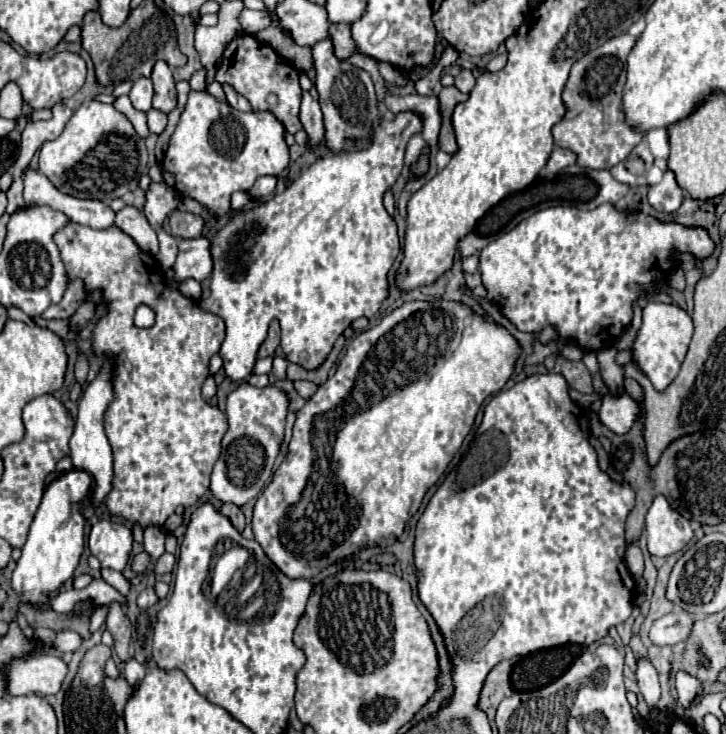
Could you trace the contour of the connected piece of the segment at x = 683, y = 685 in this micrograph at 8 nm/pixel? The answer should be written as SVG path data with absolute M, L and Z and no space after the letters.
M684 672L676 674L676 688L678 688L678 702L684 708L690 708L696 694L700 694L700 682L694 676L688 676Z

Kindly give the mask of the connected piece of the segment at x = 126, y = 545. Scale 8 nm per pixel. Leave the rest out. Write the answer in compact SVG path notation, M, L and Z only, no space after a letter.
M100 520L92 526L88 546L92 556L96 556L102 568L112 568L122 572L128 566L128 556L134 544L132 530L118 522Z

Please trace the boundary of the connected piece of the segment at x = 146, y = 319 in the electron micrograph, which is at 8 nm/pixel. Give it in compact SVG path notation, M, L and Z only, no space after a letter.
M140 304L134 312L134 326L136 328L150 328L156 320L156 314L152 308L148 308L148 304Z

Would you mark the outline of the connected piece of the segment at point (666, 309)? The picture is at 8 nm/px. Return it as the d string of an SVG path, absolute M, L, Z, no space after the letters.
M648 302L642 310L642 324L632 342L632 360L636 366L650 378L656 390L664 390L678 374L680 364L688 352L688 344L692 338L692 318L686 310L676 304L662 304L662 302Z

